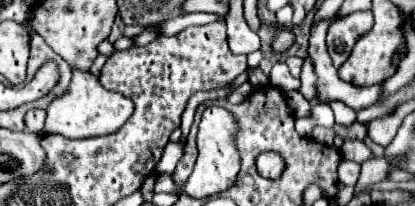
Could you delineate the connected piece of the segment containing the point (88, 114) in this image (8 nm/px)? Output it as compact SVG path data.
M73 68L73 80L69 92L57 98L47 108L47 118L43 126L43 134L61 134L65 138L91 138L103 136L119 130L133 112L133 102L117 92L109 92L99 84L99 78L91 72L79 72Z

